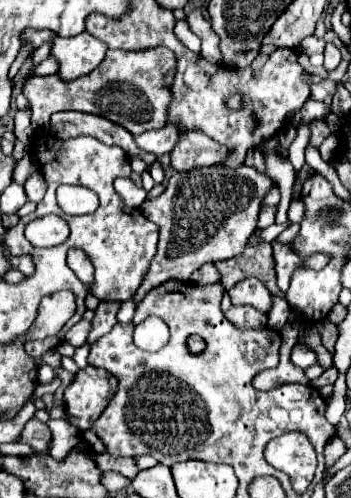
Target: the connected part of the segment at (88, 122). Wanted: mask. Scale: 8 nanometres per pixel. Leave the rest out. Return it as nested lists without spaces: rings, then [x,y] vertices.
[[[77,111],[53,113],[51,115],[51,133],[59,139],[89,135],[89,137],[103,141],[105,145],[121,147],[129,157],[143,159],[147,163],[147,167],[151,167],[151,163],[155,161],[155,155],[145,153],[143,149],[137,147],[135,137],[125,127],[121,127],[105,117],[99,117],[99,115],[77,113]]]

